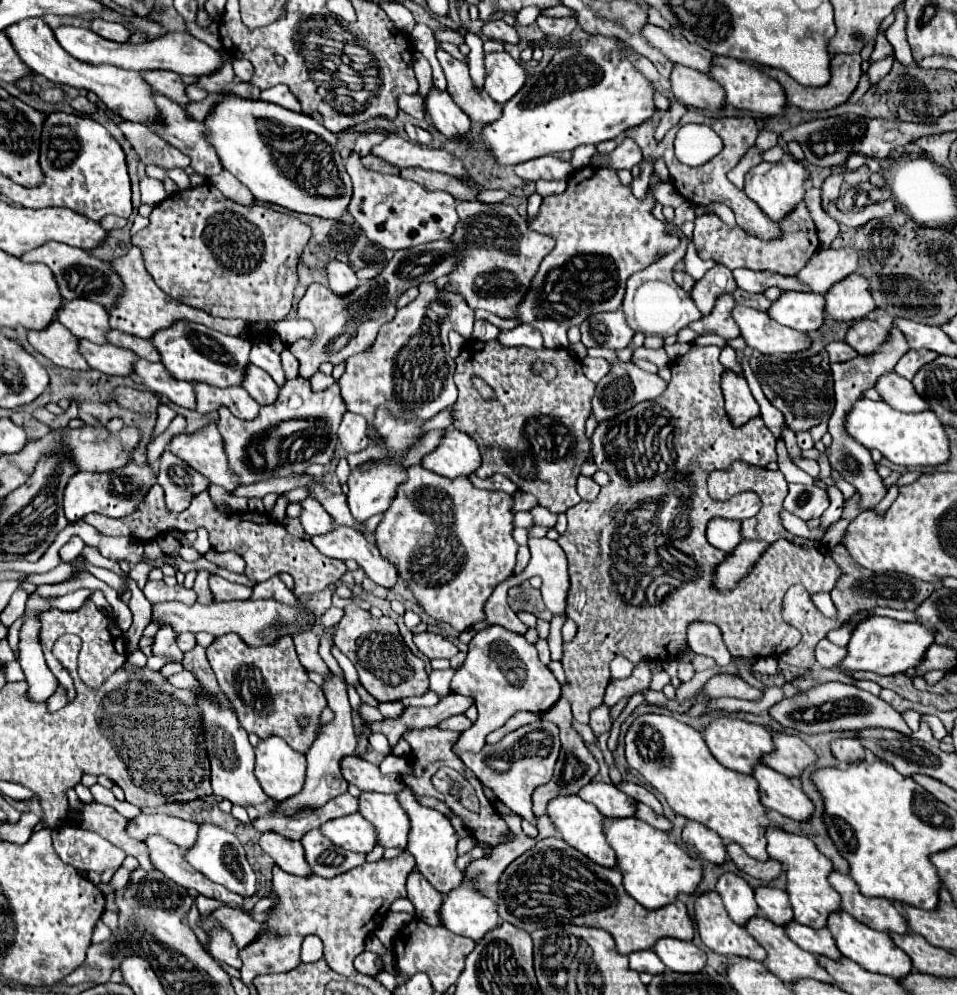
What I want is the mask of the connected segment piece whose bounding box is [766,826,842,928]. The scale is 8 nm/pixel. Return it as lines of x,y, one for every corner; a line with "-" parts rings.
774,826
774,828
766,830
766,838
768,838
770,858
782,862
782,866
786,870
786,880
788,880
786,892
788,892
790,904
794,908
794,920
804,926
826,928
828,916
842,910
840,894
828,882
828,876
834,870
832,862
824,854
820,854
818,848
814,846
814,842
806,836
788,834
788,832

